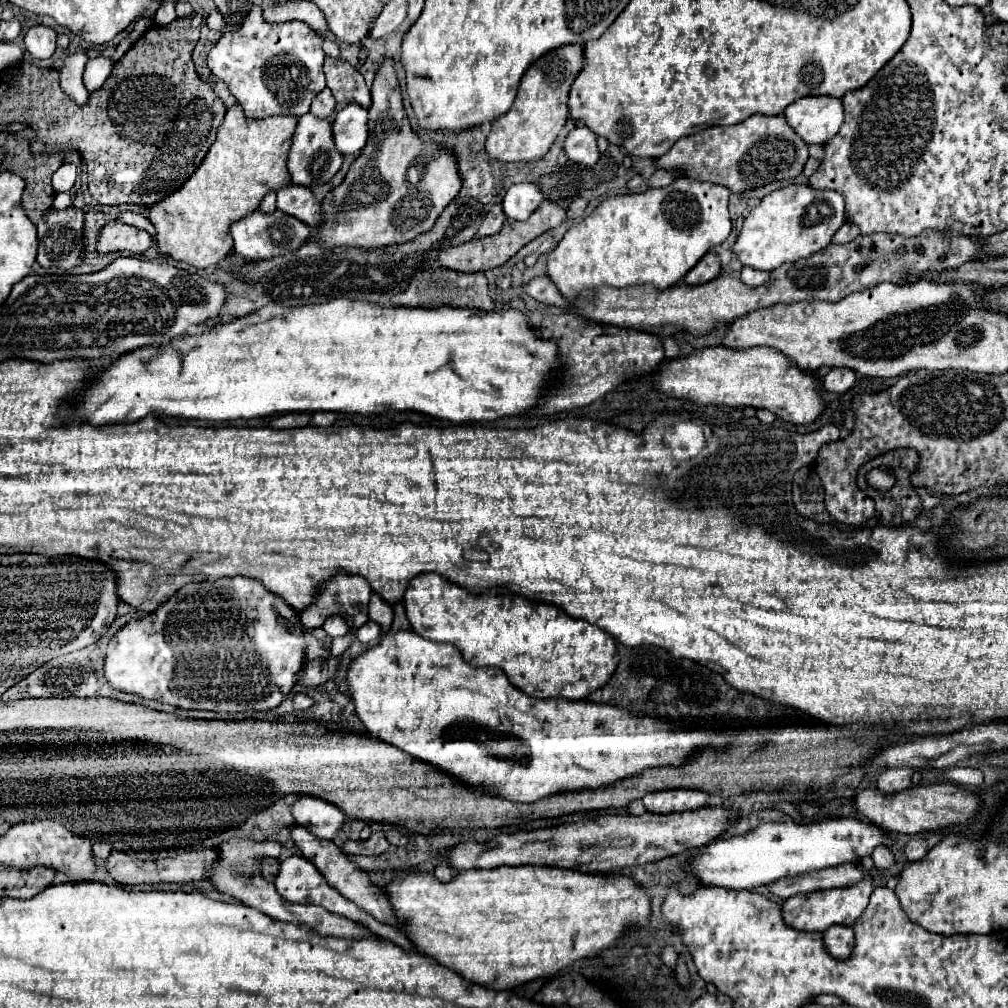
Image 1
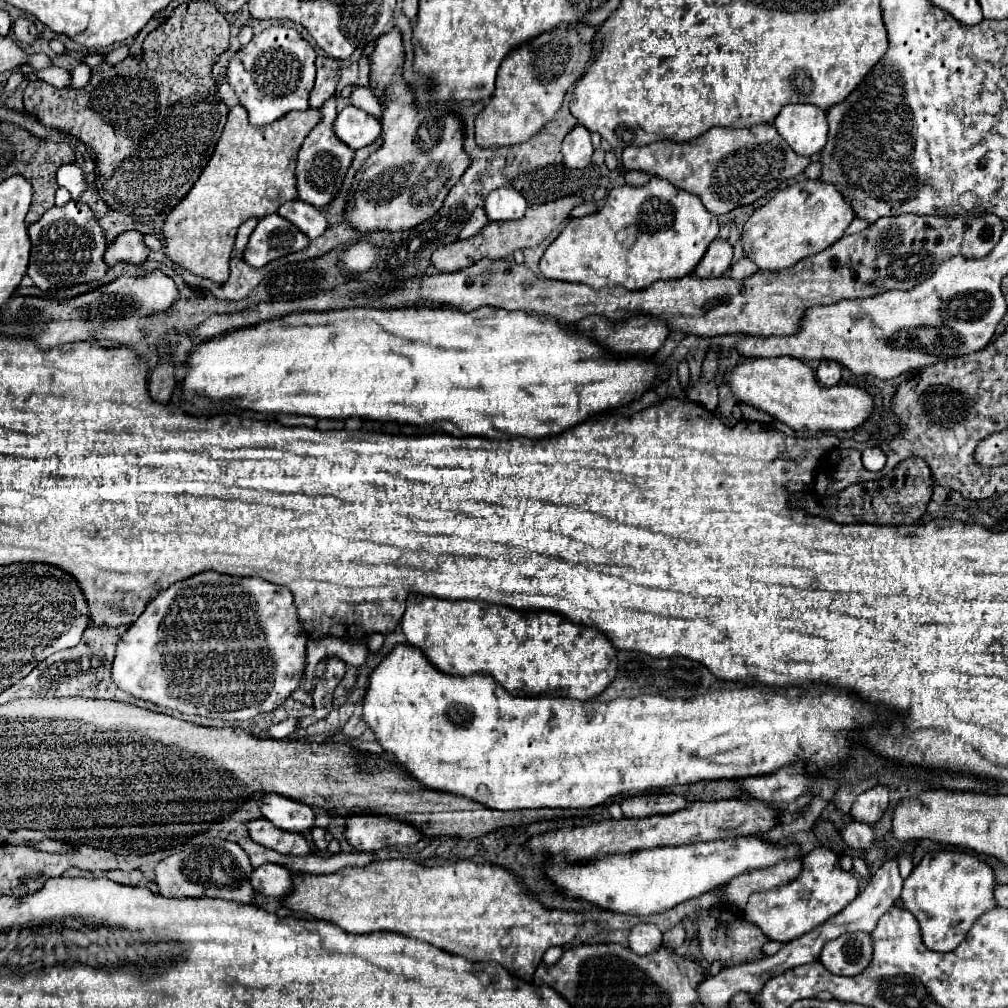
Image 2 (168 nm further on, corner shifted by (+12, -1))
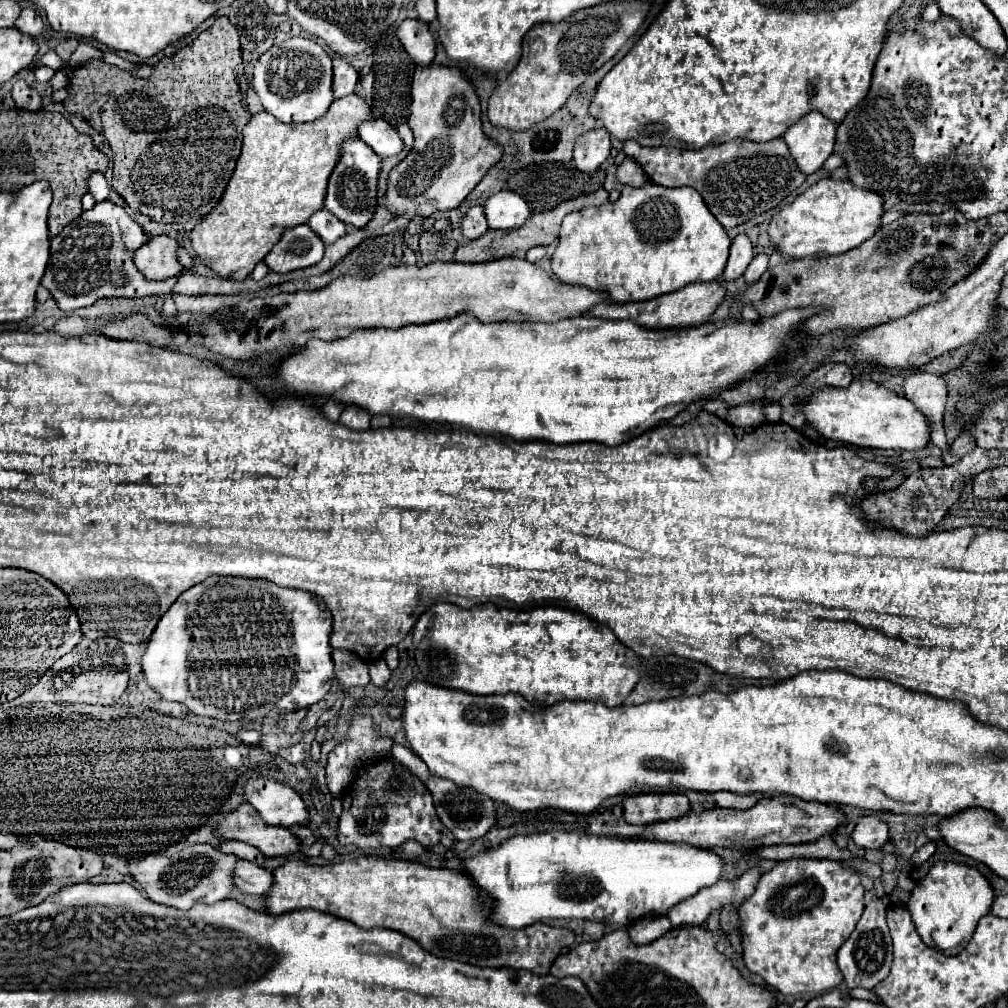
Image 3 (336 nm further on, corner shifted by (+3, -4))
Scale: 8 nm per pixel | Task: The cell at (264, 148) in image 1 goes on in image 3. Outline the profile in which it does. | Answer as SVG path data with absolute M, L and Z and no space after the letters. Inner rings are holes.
M356 94L334 100L322 118L308 124L282 124L268 112L254 114L244 126L242 152L222 202L190 232L198 260L222 278L248 278L284 228L304 224L310 214L324 208L326 182L338 162L342 142L348 136L358 136L356 128L366 118L370 118L370 108Z

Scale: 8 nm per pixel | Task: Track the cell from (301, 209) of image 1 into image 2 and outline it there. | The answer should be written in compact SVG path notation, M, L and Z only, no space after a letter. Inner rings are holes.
M301 199L285 203L277 213L281 217L289 219L295 227L299 227L309 239L321 237L323 231L327 229L327 219L323 217L323 213L317 207L301 201Z

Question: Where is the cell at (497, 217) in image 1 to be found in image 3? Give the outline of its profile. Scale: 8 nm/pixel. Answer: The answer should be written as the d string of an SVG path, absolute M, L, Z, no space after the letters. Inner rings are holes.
M474 206L472 210L466 212L464 220L462 220L462 234L468 240L474 240L478 236L482 236L488 230L488 222L484 216L484 208L482 206Z

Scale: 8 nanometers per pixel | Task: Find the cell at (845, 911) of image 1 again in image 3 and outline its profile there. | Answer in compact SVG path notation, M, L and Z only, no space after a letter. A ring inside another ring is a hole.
M794 858L768 870L756 892L740 906L740 928L744 930L744 962L750 972L762 976L770 986L786 996L822 994L842 982L842 972L836 964L836 952L852 934L856 922L864 912L864 888L860 874L836 860Z

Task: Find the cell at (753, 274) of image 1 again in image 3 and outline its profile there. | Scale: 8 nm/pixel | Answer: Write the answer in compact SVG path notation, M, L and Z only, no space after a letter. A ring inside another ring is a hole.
M756 254L756 256L752 258L752 262L748 264L746 272L744 272L744 280L746 280L746 284L756 282L766 270L768 270L768 256L766 256L766 254Z

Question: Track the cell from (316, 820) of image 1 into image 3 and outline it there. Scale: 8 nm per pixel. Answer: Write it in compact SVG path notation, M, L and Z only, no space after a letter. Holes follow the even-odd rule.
M252 778L244 786L248 804L258 810L266 824L292 828L296 824L306 826L310 820L308 806L302 796L276 778Z

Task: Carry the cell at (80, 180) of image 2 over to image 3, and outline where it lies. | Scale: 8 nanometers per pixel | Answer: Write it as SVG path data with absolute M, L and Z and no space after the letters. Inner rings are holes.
M94 172L94 174L90 174L90 178L86 180L86 186L88 186L88 192L94 196L96 202L102 202L102 200L108 198L110 188L108 188L108 184L106 184L102 172Z

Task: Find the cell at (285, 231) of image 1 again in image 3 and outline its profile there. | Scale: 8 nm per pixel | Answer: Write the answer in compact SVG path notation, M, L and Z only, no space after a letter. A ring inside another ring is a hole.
M306 226L286 228L280 240L264 258L272 272L290 272L320 262L324 256L324 242Z

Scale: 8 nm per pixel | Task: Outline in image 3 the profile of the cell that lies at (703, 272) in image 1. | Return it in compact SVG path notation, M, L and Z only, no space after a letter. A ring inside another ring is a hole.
M738 234L730 246L730 256L728 256L728 262L726 262L726 268L722 274L724 280L740 278L752 258L754 258L754 250L752 250L750 238L746 234Z

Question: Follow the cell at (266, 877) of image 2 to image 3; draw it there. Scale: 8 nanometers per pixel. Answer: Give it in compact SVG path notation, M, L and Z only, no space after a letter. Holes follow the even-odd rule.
M238 860L234 874L236 874L236 886L248 894L262 896L274 884L274 874L270 870L256 866L248 860Z

